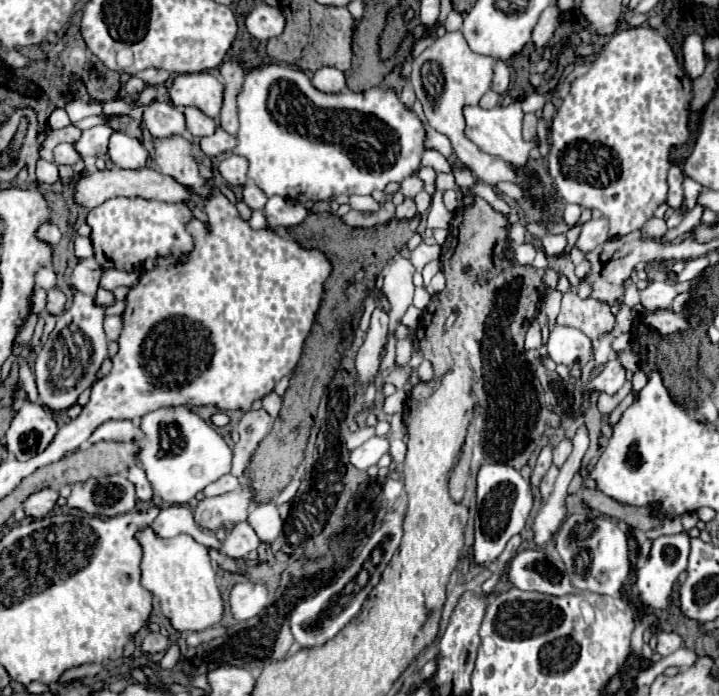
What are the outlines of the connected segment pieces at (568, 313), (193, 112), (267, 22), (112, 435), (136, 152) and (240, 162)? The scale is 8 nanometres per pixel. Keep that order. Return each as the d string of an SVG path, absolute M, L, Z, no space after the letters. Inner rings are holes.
M563 293L561 311L557 317L559 325L575 327L583 331L589 339L599 339L603 333L611 333L615 327L615 315L611 313L609 305L595 299L581 299L575 293Z
M185 107L183 109L183 115L185 115L185 125L187 125L187 131L195 137L205 137L205 135L211 135L215 133L215 121L211 117L207 117L205 113L201 113L199 109L195 107Z
M261 3L257 7L253 7L253 11L247 15L247 31L259 39L259 41L267 41L271 37L277 37L283 33L285 29L285 17L277 7L271 7L267 3Z
M107 421L99 425L93 435L89 437L89 443L97 441L133 441L135 437L141 437L141 431L131 421Z
M117 131L109 141L109 157L115 163L115 167L141 169L147 161L147 151L139 143L139 139Z
M231 155L223 163L219 163L217 169L219 169L221 177L233 187L245 185L245 181L247 181L247 161L239 155Z

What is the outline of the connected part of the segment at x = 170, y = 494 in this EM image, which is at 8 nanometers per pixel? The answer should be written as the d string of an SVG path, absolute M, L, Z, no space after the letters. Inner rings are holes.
M189 407L155 409L141 417L139 427L145 437L137 453L137 465L145 471L155 495L165 503L185 505L201 493L205 485L217 481L225 473L231 473L231 447ZM167 425L175 425L175 429L179 429L179 441L175 441L175 445L163 445L163 429L167 429Z

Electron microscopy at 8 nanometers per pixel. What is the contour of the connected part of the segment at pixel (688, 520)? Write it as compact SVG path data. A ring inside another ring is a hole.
M685 513L681 519L683 519L685 531L679 535L661 535L661 537L653 539L649 559L645 561L645 565L641 569L637 569L635 587L639 593L639 601L647 609L669 609L671 607L673 585L677 583L681 571L687 567L687 557L689 557L689 535L687 535L687 531L697 525L699 517L697 517L697 513Z

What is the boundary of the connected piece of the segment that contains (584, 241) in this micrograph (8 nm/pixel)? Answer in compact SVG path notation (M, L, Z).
M605 217L591 219L591 221L587 221L581 227L581 233L579 233L579 239L577 239L575 247L583 255L587 255L587 253L591 253L591 249L595 249L597 245L601 245L601 243L605 243L609 239L607 233L609 233L609 225L607 225L607 219Z

